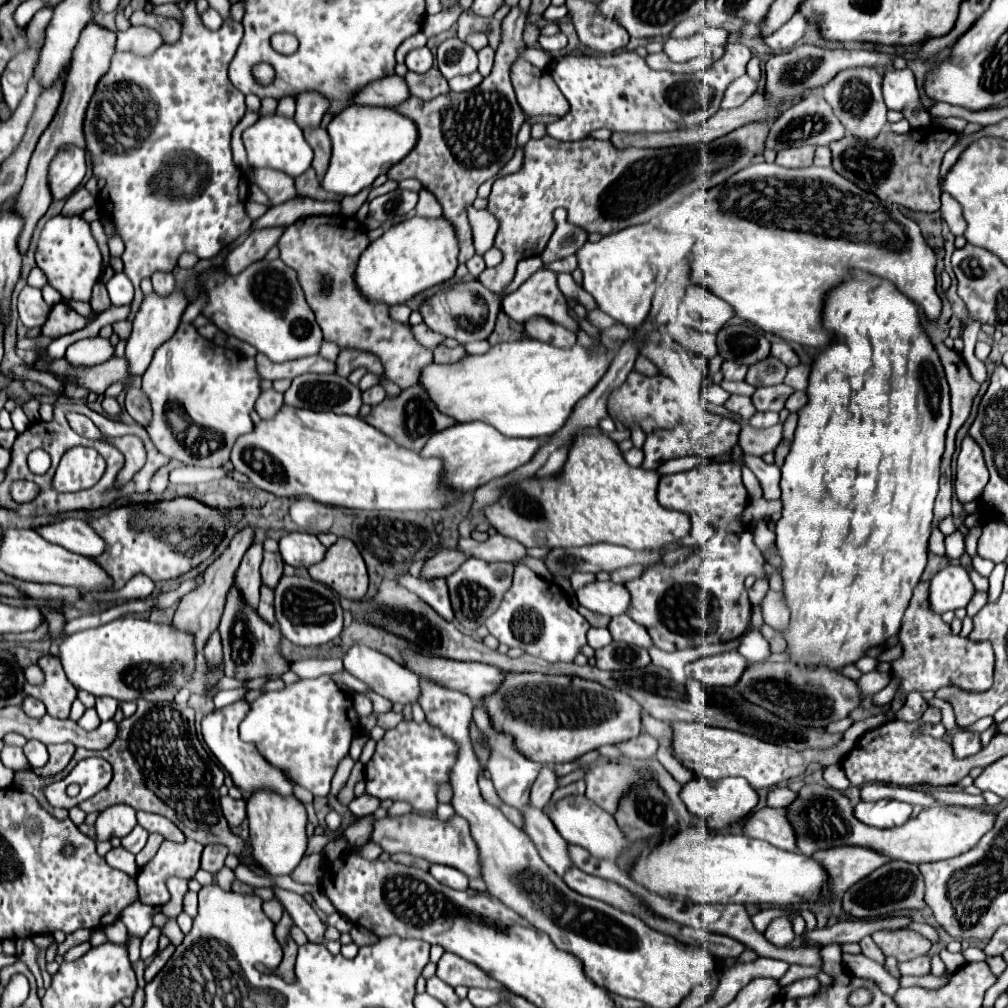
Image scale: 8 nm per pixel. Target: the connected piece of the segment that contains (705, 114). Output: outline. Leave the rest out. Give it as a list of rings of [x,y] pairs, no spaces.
[[[740,42],[726,44],[724,56],[714,64],[706,66],[698,74],[656,72],[648,68],[644,64],[644,58],[640,58],[634,52],[620,52],[610,56],[584,56],[584,58],[558,56],[548,66],[548,72],[552,74],[560,92],[570,102],[570,112],[562,120],[548,124],[548,134],[556,140],[582,140],[588,138],[590,132],[598,128],[610,128],[614,132],[670,132],[704,124],[710,116],[714,116],[720,110],[720,102],[724,98],[724,90],[728,88],[728,84],[746,74],[746,64],[750,56],[752,54],[744,44]]]

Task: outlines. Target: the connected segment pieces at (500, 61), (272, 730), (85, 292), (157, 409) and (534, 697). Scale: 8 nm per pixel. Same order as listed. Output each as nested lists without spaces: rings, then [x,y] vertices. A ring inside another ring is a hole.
[[[514,6],[502,22],[502,38],[496,48],[494,68],[472,92],[450,92],[444,96],[436,96],[432,100],[420,100],[412,96],[404,104],[396,106],[400,114],[406,114],[416,122],[420,138],[416,148],[404,160],[390,168],[388,178],[398,182],[406,178],[416,178],[422,182],[426,190],[430,190],[436,196],[444,210],[444,216],[456,228],[462,264],[476,254],[466,206],[476,200],[478,186],[494,178],[498,170],[514,156],[516,134],[526,118],[510,82],[512,64],[528,48],[522,40],[524,26],[526,16],[520,12],[518,6]]]
[[[330,676],[300,680],[278,692],[266,692],[250,704],[248,716],[240,724],[240,738],[254,742],[260,754],[276,768],[286,768],[292,778],[314,796],[330,792],[330,780],[338,762],[350,750],[360,717],[353,700],[340,690]]]
[[[54,216],[46,222],[36,250],[36,264],[48,276],[48,284],[54,286],[62,298],[90,300],[92,286],[100,278],[102,256],[98,244],[90,232],[90,224],[80,216]]]
[[[182,322],[174,336],[156,348],[154,358],[142,376],[142,392],[152,406],[152,420],[146,426],[146,432],[152,444],[164,456],[186,466],[220,468],[228,462],[236,436],[248,434],[254,428],[250,412],[254,410],[254,402],[260,394],[260,378],[254,358],[244,358],[228,348],[224,350],[222,346],[216,346],[214,342],[200,336],[192,324]]]
[[[504,672],[500,688],[490,696],[484,696],[480,704],[488,710],[492,728],[508,734],[520,754],[542,766],[572,762],[604,744],[630,740],[632,736],[638,736],[642,728],[642,708],[636,700],[628,698],[624,692],[576,676]]]

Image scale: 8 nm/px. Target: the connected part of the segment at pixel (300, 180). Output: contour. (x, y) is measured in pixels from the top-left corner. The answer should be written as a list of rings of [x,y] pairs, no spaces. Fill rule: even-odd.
[[[312,168],[306,170],[304,174],[300,174],[298,178],[294,178],[294,186],[296,186],[296,192],[300,196],[308,196],[308,198],[314,198],[314,200],[340,200],[340,196],[330,194],[320,186],[316,172]]]

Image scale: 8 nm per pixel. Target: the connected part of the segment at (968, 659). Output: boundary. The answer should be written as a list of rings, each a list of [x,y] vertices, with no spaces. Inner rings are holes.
[[[920,582],[914,588],[914,596],[904,614],[898,638],[904,646],[902,658],[892,662],[892,674],[902,680],[898,692],[936,692],[938,688],[942,688],[942,684],[956,684],[966,692],[984,692],[992,686],[992,646],[988,642],[976,644],[968,638],[960,638],[952,634],[950,626],[944,624],[940,616],[932,616],[932,612],[928,612],[928,582]]]

